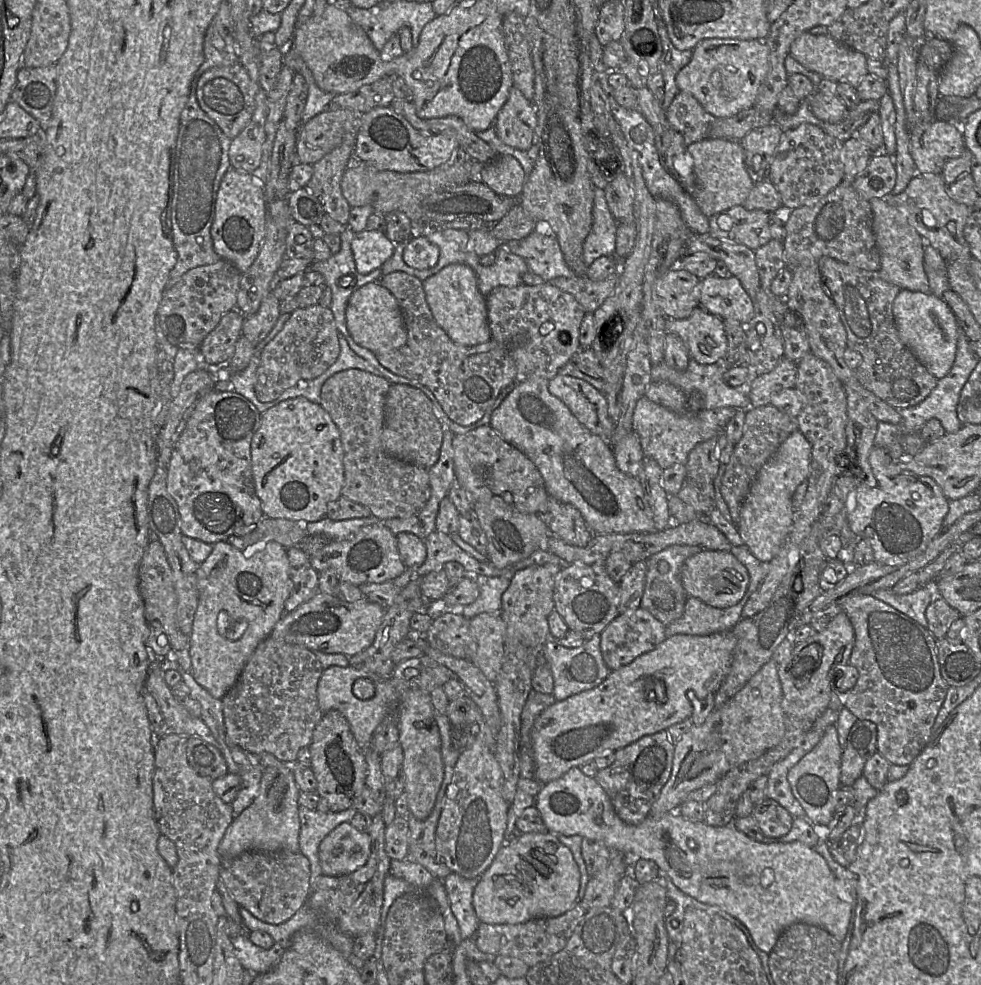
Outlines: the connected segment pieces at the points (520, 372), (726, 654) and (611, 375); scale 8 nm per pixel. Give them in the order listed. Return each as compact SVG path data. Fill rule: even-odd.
M551 283L521 284L515 287L498 286L486 296L486 306L492 339L501 344L515 361L517 383L531 378L545 378L550 381L558 375L559 369L581 350L580 326L586 312L573 295Z
M724 631L717 632L706 636L689 635L689 634L677 634L671 637L667 637L661 644L659 644L654 650L649 651L632 661L628 665L624 665L617 670L611 671L608 677L598 686L570 696L562 701L556 701L554 704L546 708L541 714L535 719L533 728L531 730L531 740L534 752L534 775L535 778L542 784L547 784L553 780L556 780L563 776L568 770L573 767L579 767L583 763L594 760L599 755L605 752L616 751L621 749L645 735L652 735L660 731L667 730L670 726L684 721L685 719L691 718L694 710L697 706L706 698L710 693L716 693L726 678L733 660L733 653L736 647L736 638L732 632ZM661 680L665 683L667 699L664 703L648 699L648 691L653 691L653 685L650 681Z
M599 76L591 87L591 107L594 111L594 125L600 134L607 134L624 162L624 172L632 182L634 190L634 217L637 225L637 237L633 251L620 261L620 274L614 292L593 313L596 321L596 337L591 348L603 367L604 389L603 395L608 402L608 415L617 423L621 414L622 391L627 358L631 349L634 331L641 318L643 301L643 283L645 267L648 263L656 220L656 199L649 191L642 175L636 152L631 149L624 134L613 115L609 98L603 89Z

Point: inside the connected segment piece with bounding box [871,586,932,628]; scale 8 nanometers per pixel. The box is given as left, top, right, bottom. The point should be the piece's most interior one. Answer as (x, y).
(914, 604)

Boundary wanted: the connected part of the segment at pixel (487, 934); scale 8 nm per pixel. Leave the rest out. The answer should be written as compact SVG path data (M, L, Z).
M577 901L572 909L558 917L534 918L518 924L486 924L480 922L475 933L476 945L483 953L517 958L532 967L550 958L566 946L575 927L586 912L581 901Z

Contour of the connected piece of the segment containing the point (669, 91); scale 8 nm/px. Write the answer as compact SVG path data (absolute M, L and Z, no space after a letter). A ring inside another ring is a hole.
M657 14L657 24L663 46L663 53L660 59L660 71L664 79L665 92L661 105L666 110L680 91L676 82L677 74L691 61L693 51L681 51L673 45L668 35L667 27L659 14Z

